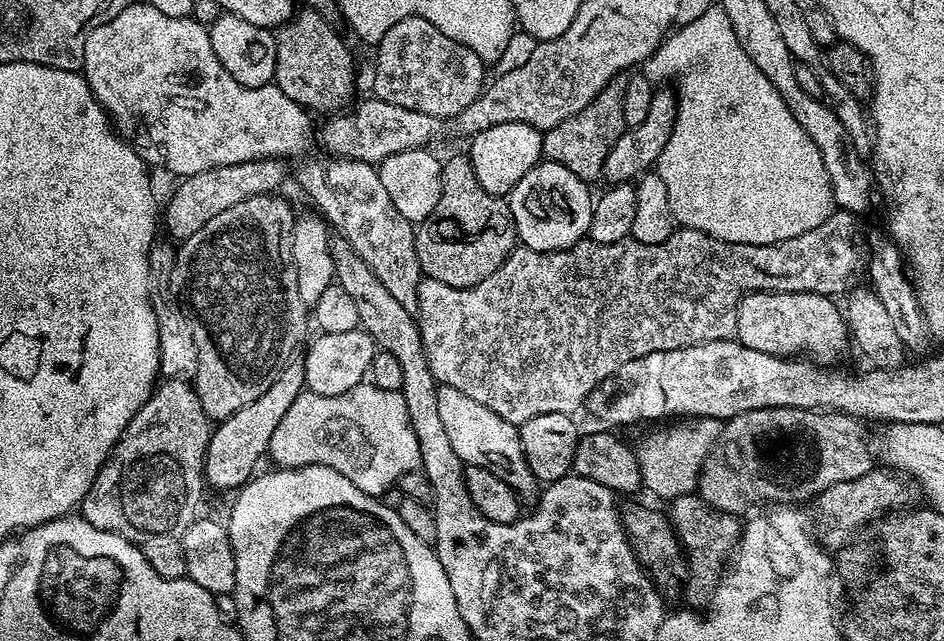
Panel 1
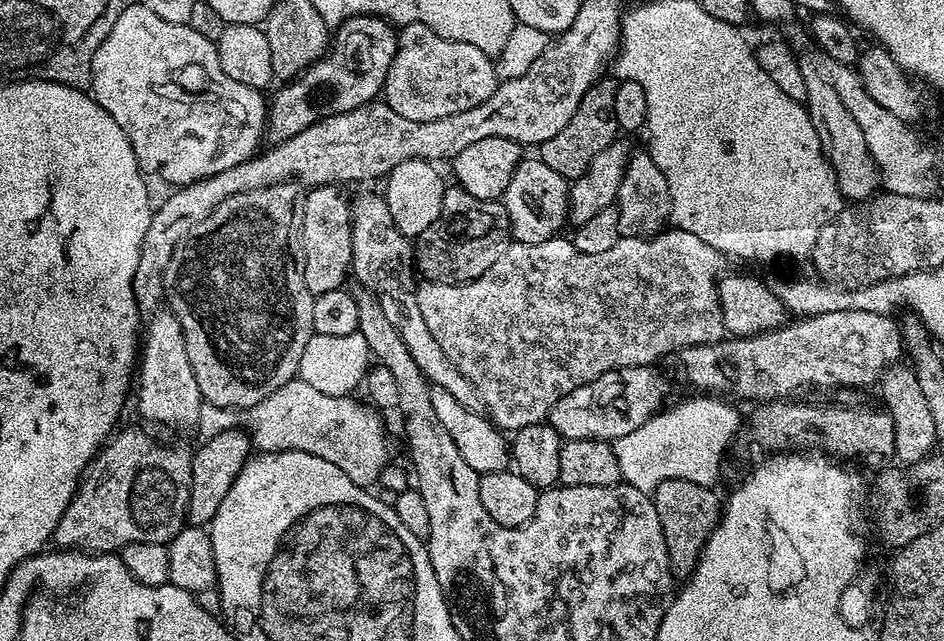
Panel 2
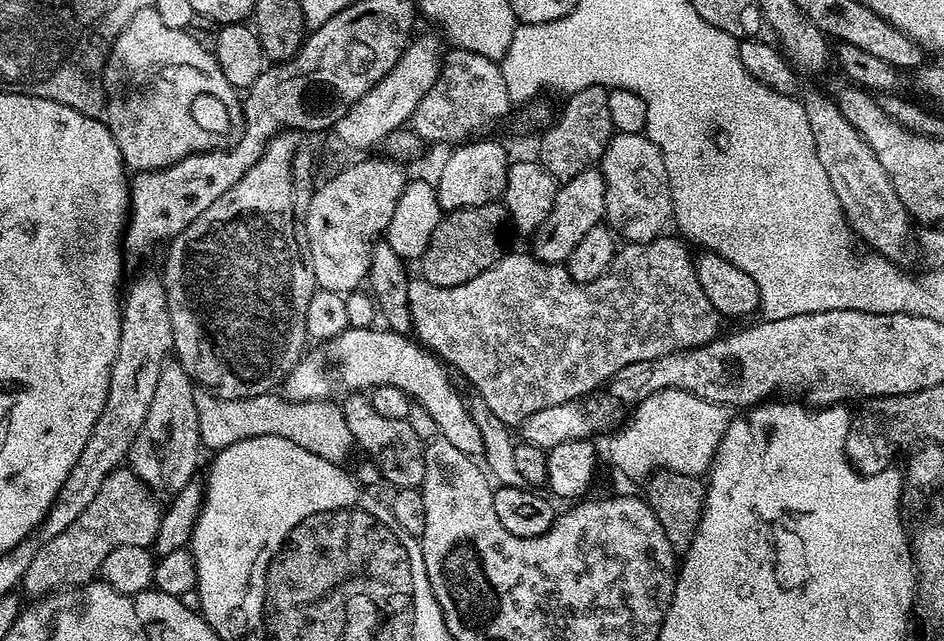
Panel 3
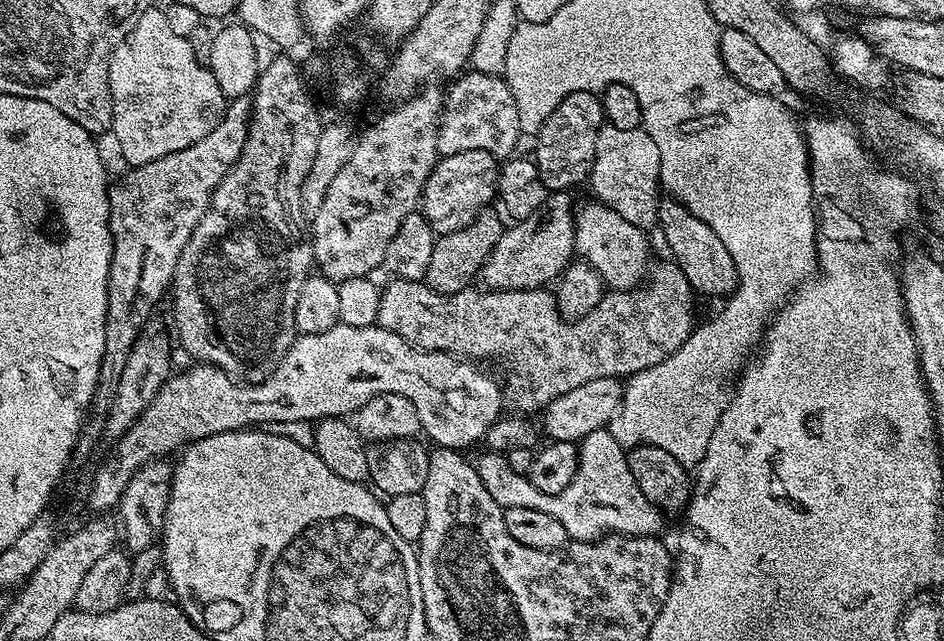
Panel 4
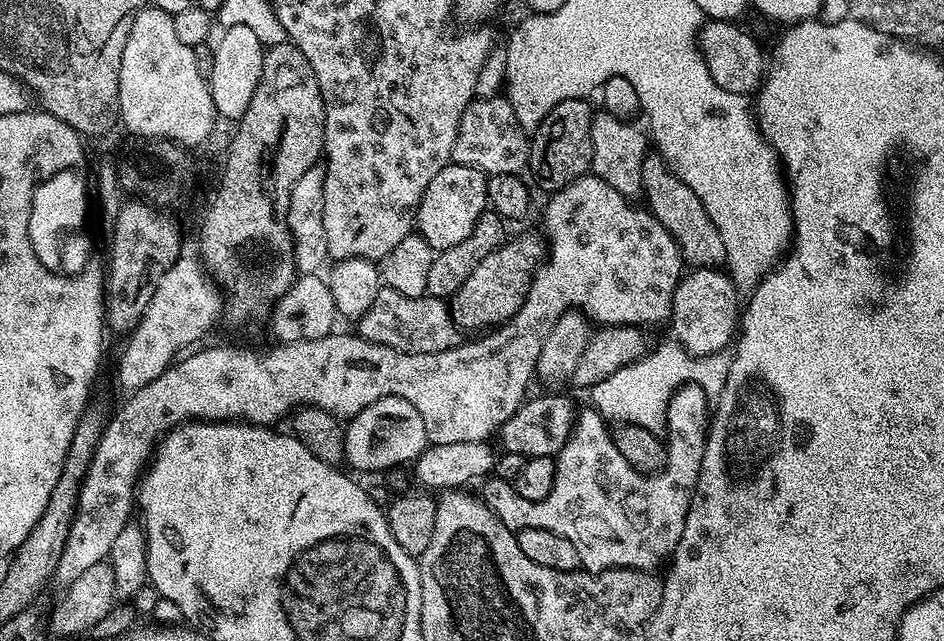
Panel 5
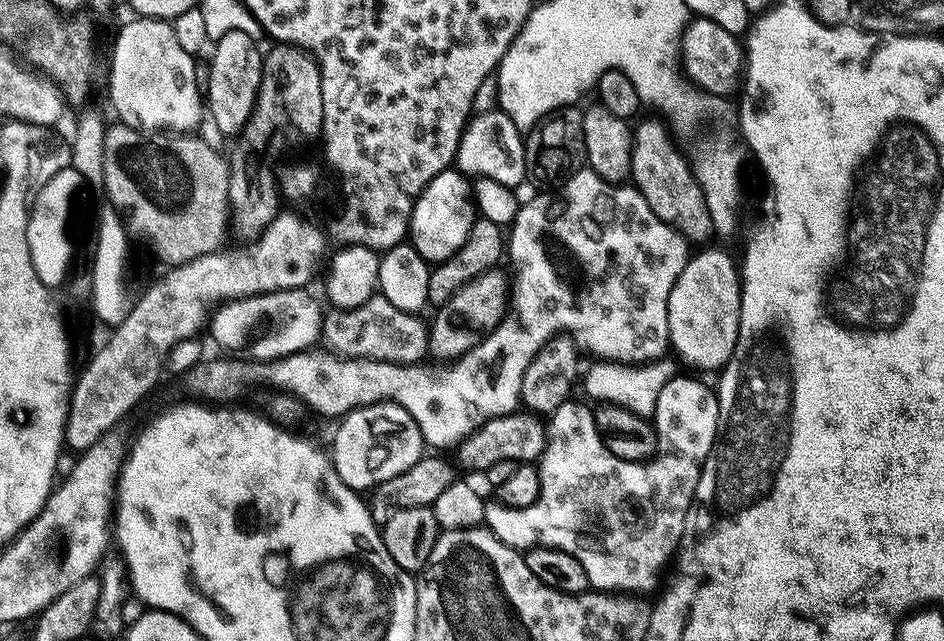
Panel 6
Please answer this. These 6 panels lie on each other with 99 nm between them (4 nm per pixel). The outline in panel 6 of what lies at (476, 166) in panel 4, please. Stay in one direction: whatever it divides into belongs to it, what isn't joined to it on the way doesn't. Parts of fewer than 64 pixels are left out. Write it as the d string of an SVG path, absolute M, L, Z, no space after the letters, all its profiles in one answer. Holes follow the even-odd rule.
M455 167L447 168L413 199L412 217L408 223L410 243L429 265L435 266L462 250L462 242L466 242L466 234L470 234L470 226L477 219L478 209L469 177Z

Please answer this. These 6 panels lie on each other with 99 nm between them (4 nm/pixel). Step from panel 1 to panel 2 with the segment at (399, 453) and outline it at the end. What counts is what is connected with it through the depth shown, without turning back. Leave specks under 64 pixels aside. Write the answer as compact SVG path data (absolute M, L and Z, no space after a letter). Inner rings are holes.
M294 379L284 383L272 395L268 395L262 402L248 409L233 409L214 406L212 403L203 403L200 408L199 422L196 427L201 439L212 438L224 431L245 428L248 431L251 443L260 452L300 452L314 454L331 462L338 470L360 487L369 487L379 479L384 467L389 463L388 438L381 416L369 405L362 405L352 396L337 396L313 388L302 379Z

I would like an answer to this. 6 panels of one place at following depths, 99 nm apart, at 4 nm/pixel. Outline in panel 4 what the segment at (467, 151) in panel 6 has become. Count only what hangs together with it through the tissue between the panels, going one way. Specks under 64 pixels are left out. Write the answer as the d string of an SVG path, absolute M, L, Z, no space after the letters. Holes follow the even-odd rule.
M468 70L449 84L452 85L444 92L444 108L440 111L439 155L462 154L462 150L486 150L497 158L511 157L516 143L522 140L522 133L518 126L518 106L503 75L487 76Z

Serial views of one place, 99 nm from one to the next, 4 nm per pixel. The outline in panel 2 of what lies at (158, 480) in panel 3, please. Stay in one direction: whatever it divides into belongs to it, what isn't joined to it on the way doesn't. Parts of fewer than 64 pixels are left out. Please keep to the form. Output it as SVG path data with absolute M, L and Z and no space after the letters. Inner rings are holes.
M159 308L149 317L146 338L142 340L136 391L141 416L170 430L195 429L203 404L197 378L187 357L185 335L177 316L168 308Z

